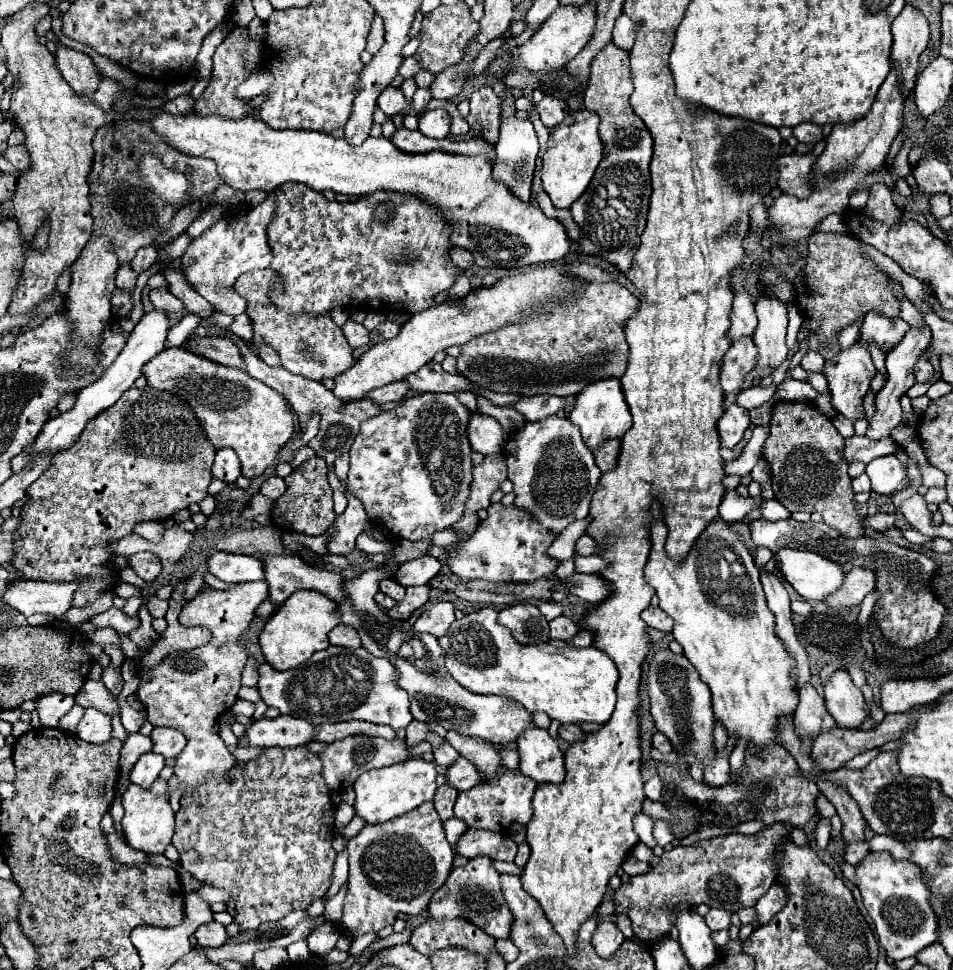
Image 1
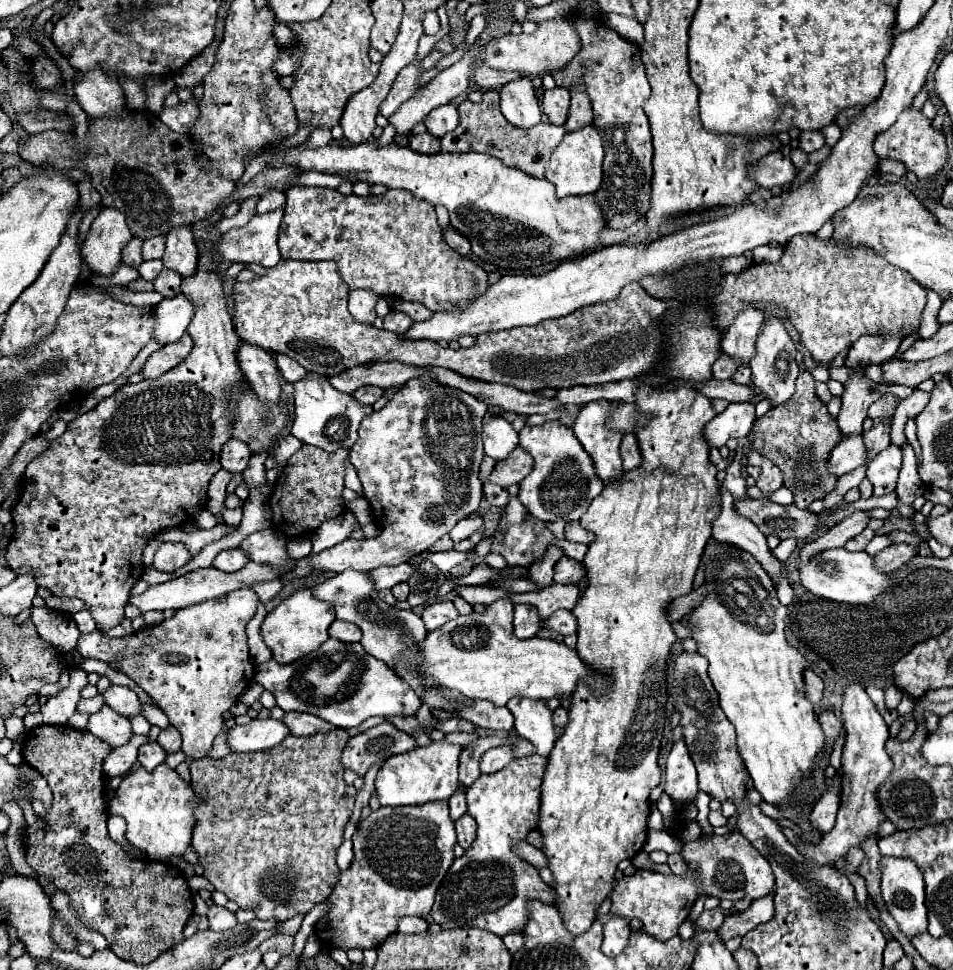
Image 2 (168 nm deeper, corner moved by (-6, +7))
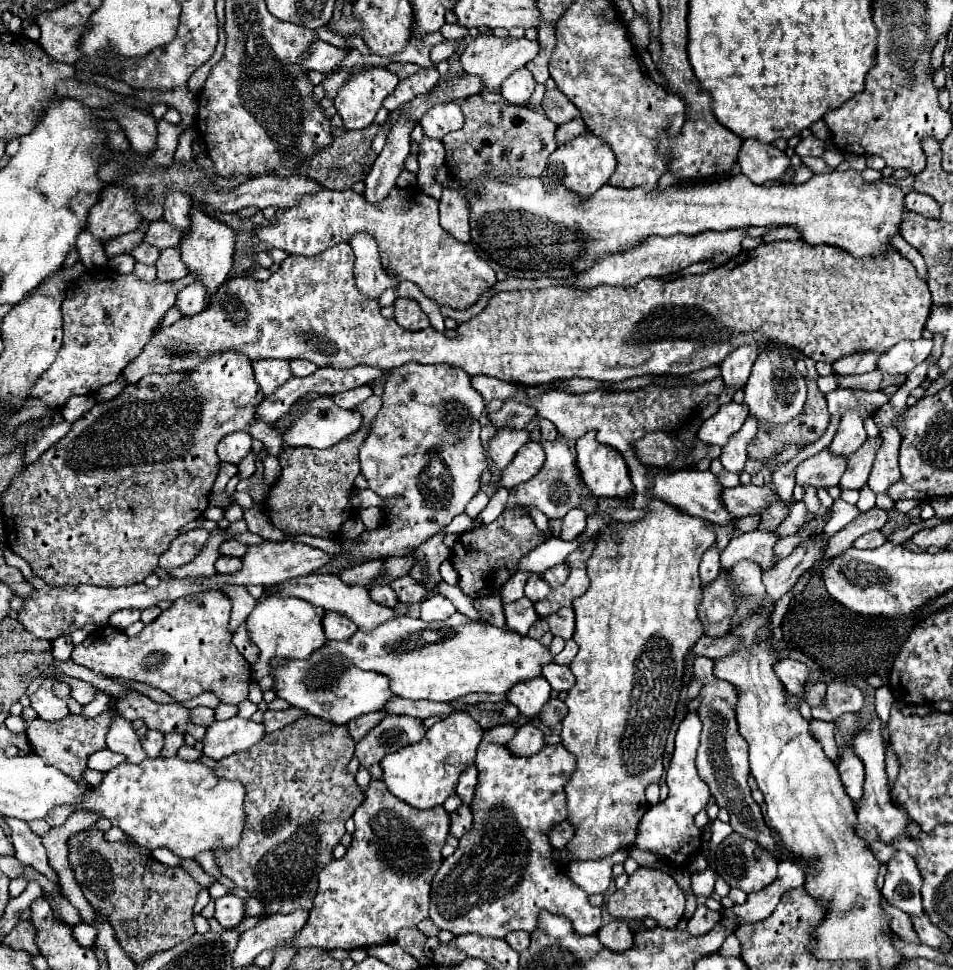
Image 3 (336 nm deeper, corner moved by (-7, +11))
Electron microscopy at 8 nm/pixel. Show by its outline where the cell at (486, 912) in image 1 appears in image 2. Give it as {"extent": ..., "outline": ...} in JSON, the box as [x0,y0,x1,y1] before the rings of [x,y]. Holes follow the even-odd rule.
{"extent":[430,757,556,937],"outline":[[[520,757],[496,773],[482,773],[466,791],[468,813],[478,823],[478,835],[470,849],[454,859],[438,887],[430,915],[442,929],[478,927],[504,937],[506,933],[524,931],[528,923],[528,901],[536,899],[556,905],[556,893],[540,879],[538,869],[514,853],[514,845],[524,841],[528,833],[538,827],[540,783],[546,765],[546,757]]]}

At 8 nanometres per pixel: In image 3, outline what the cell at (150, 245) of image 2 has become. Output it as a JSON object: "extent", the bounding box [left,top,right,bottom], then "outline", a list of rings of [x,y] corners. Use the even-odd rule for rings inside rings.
{"extent":[145,221,181,251],"outline":[[[155,221],[149,225],[149,229],[145,233],[145,243],[163,251],[169,247],[177,247],[179,237],[181,237],[181,233],[177,229],[171,229],[171,225],[167,225],[165,221]]]}

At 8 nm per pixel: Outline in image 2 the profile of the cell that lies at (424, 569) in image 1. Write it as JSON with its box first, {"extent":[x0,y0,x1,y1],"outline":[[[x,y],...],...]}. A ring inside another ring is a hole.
{"extent":[370,563,414,589],"outline":[[[400,563],[394,567],[378,567],[370,571],[370,581],[374,581],[374,589],[392,589],[396,583],[406,581],[414,573],[412,563]]]}

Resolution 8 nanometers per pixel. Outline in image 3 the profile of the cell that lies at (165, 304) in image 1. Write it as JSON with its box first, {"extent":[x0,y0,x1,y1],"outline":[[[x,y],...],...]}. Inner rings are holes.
{"extent":[157,247,187,281],"outline":[[[177,247],[161,251],[161,257],[157,259],[157,279],[159,281],[177,281],[187,275],[187,267],[181,261],[181,253]]]}

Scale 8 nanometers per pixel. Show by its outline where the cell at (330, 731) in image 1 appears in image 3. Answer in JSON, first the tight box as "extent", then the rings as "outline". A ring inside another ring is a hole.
{"extent":[263,707,305,733],"outline":[[[289,707],[289,709],[283,709],[283,711],[265,711],[263,725],[265,725],[265,731],[271,733],[271,731],[277,731],[277,729],[283,729],[289,723],[295,723],[303,715],[305,715],[305,711],[301,711],[297,707]]]}

